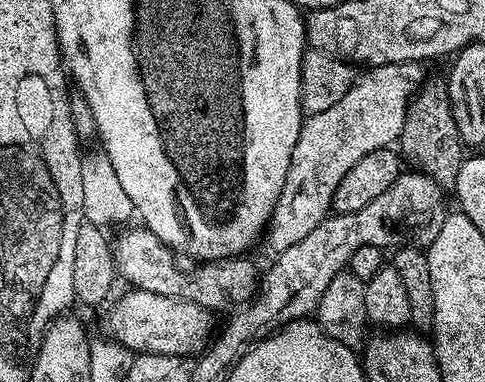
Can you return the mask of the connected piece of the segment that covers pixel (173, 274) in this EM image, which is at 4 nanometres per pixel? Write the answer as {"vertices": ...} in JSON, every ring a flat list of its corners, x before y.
{"vertices":[[138,229,125,231,119,238,119,246,117,242,117,274,122,281,124,278,128,282,128,287,159,296,179,297,210,312,231,312,255,297,261,278,258,273,255,275,255,266,246,262,246,257,232,256,218,262,184,264,180,255,170,250,152,230]]}

